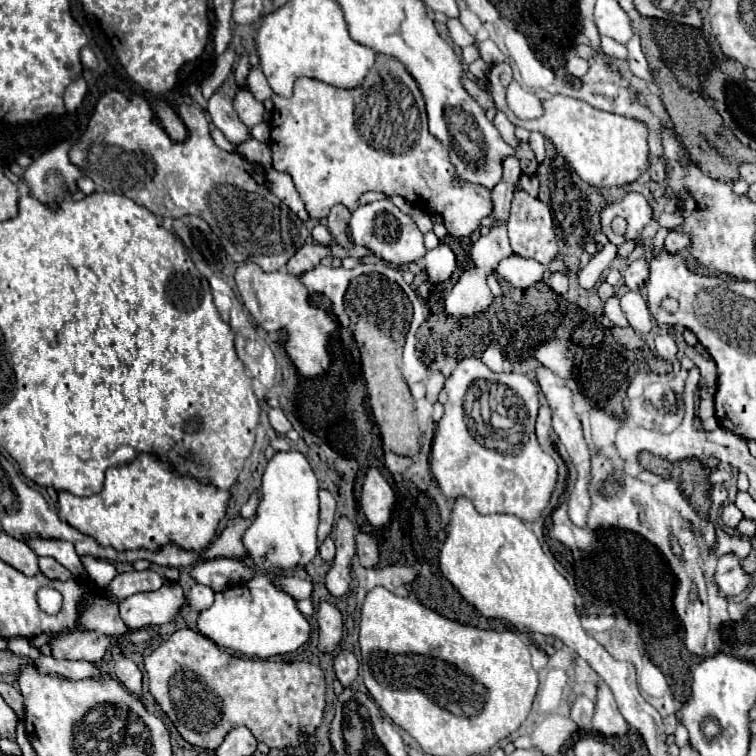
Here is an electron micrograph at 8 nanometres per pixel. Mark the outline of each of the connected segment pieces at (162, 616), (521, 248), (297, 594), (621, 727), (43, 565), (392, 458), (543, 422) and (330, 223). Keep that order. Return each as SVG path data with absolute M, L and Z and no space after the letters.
M165 582L163 588L155 592L129 596L119 604L123 622L131 628L145 628L149 624L167 624L171 622L179 608L183 606L183 590L175 582Z
M521 188L515 190L513 204L511 204L511 216L509 216L509 240L511 248L521 258L537 260L539 264L547 266L559 256L559 246L555 238L555 226L552 221L551 208L536 198L532 198Z
M295 572L295 576L285 576L281 578L277 584L283 584L283 588L287 588L287 592L291 592L291 596L295 600L305 600L313 596L313 582L305 572Z
M603 682L597 688L597 702L595 702L595 712L593 712L593 718L591 718L591 726L593 726L595 732L605 734L605 736L625 734L629 730L629 724L623 720L611 690Z
M39 558L39 568L41 574L47 576L49 580L73 580L73 574L53 558Z
M387 452L385 454L385 468L395 476L395 474L403 474L409 466L411 466L411 458L405 458L405 456L397 456L393 452Z
M541 406L539 408L539 416L537 416L537 440L543 448L549 448L549 452L555 452L551 448L551 440L549 440L549 432L551 432L551 408L549 406Z
M337 204L329 218L327 218L327 228L331 230L331 234L337 238L337 236L343 236L345 230L347 230L347 220L349 220L349 210L343 208L341 204Z

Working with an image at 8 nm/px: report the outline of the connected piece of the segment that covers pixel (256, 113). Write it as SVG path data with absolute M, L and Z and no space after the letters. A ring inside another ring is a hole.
M239 90L237 96L235 96L235 100L233 100L233 106L235 106L237 114L239 114L239 120L247 128L253 128L259 122L263 122L263 112L265 112L263 102L255 100L249 90Z

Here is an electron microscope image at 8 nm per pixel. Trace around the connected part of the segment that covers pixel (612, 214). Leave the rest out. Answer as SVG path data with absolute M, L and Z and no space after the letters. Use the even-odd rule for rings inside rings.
M629 192L621 202L617 204L609 204L603 212L601 212L601 226L603 226L603 234L613 242L613 244L623 244L625 240L633 240L641 234L641 230L651 222L651 206L647 204L647 200L637 194L637 192ZM613 218L625 218L627 222L627 232L623 236L617 236L611 230L611 220Z

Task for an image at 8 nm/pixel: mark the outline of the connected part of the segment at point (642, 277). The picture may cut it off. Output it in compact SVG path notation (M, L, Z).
M645 258L633 260L633 262L629 264L629 268L623 272L623 280L625 280L625 286L631 288L631 290L637 290L637 288L641 288L643 284L647 284L647 280L649 280L647 260L645 260Z

